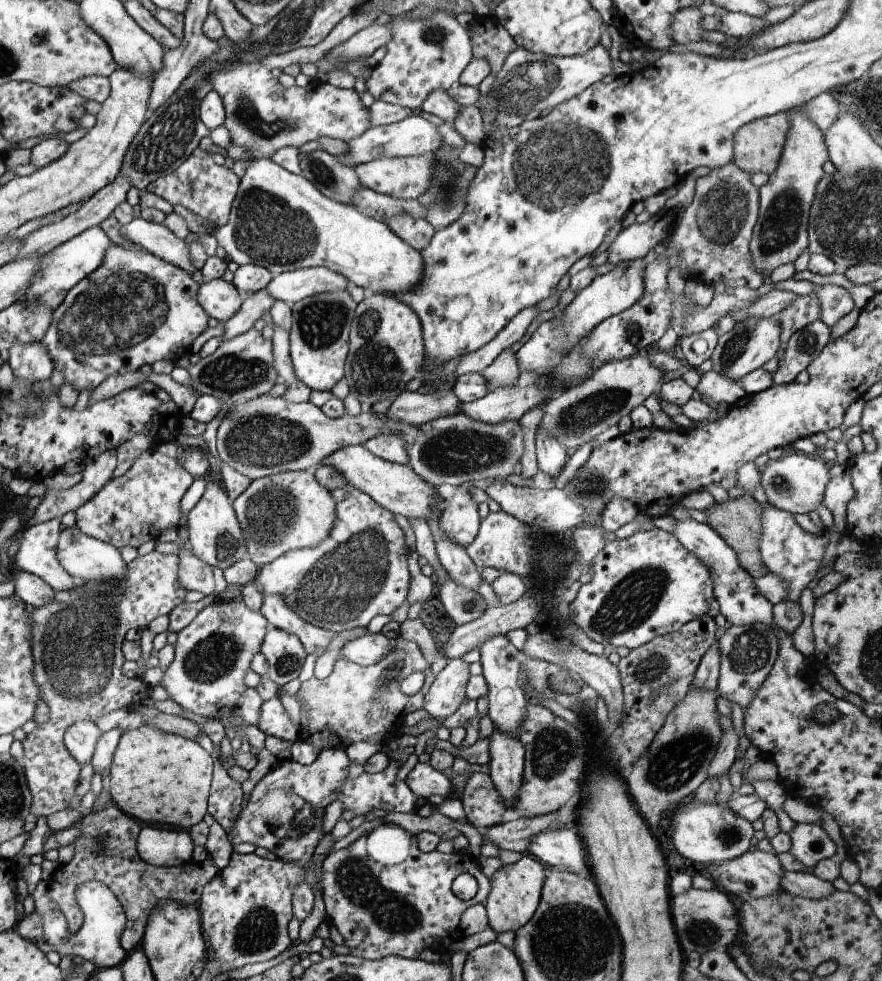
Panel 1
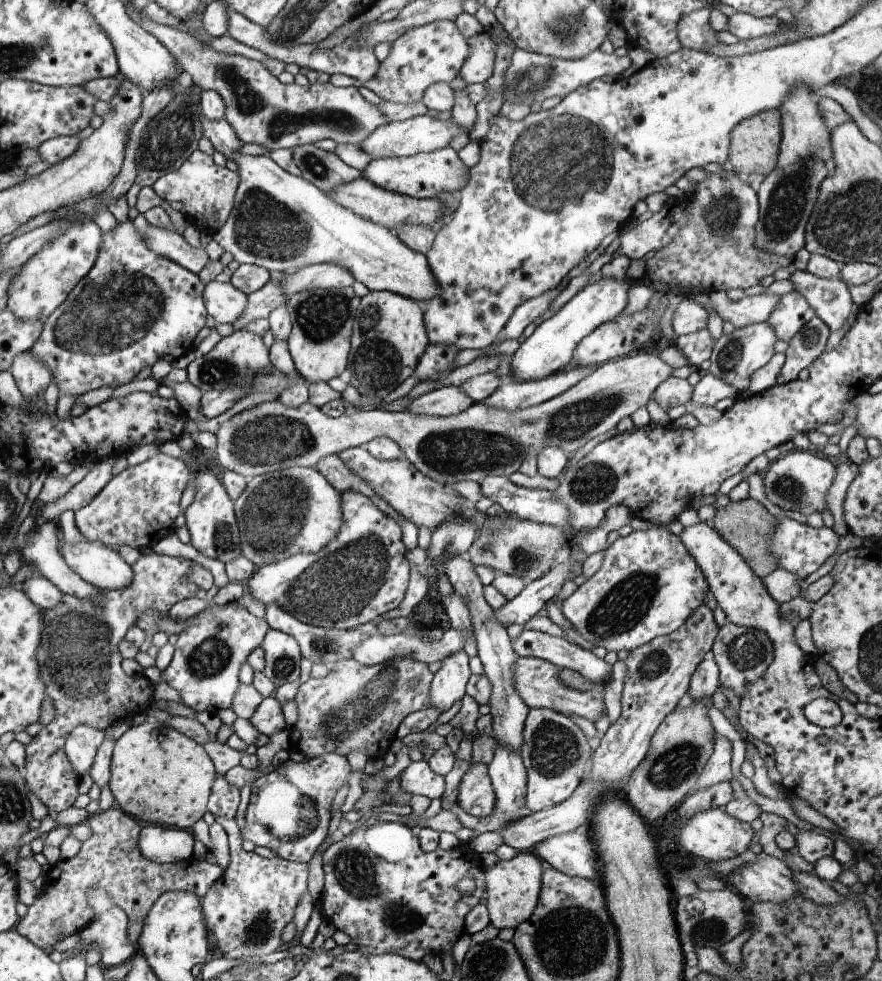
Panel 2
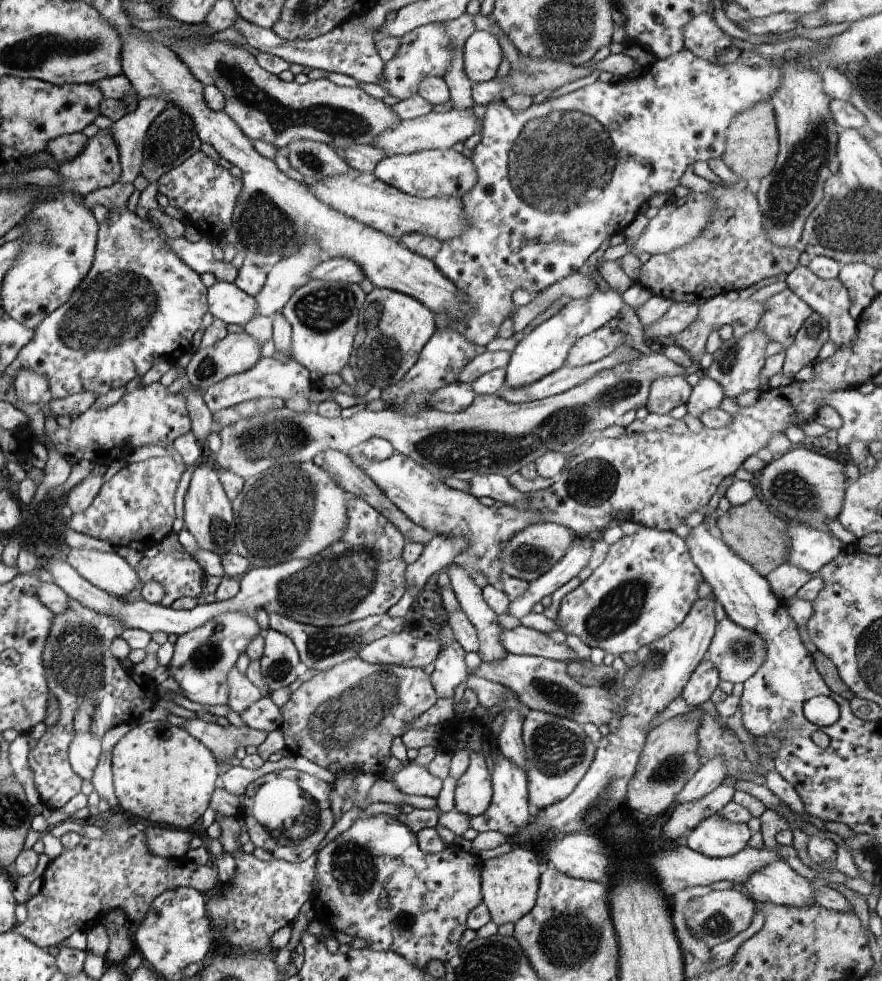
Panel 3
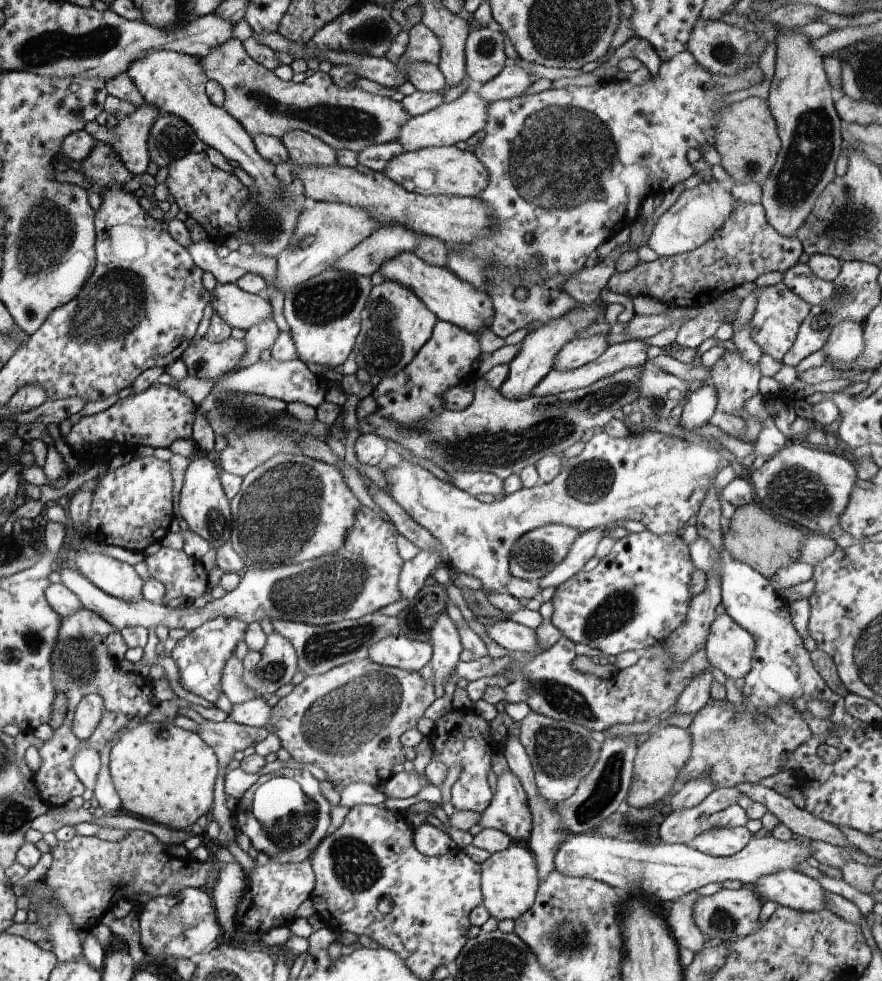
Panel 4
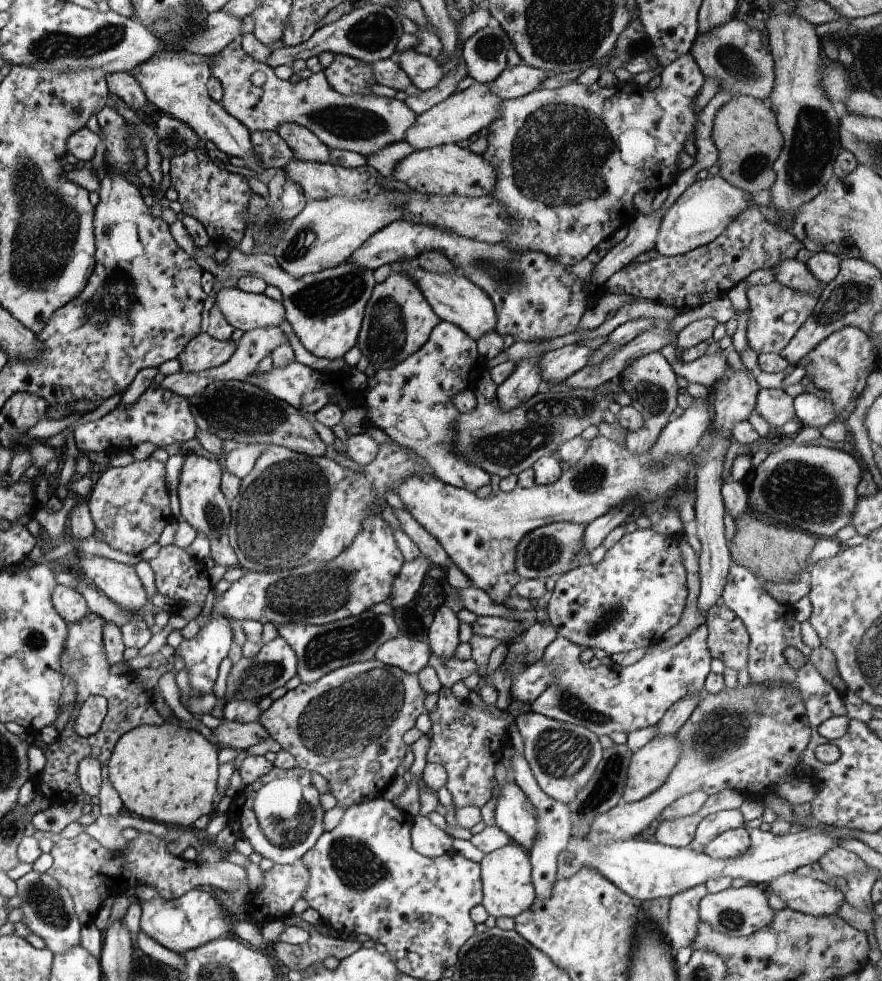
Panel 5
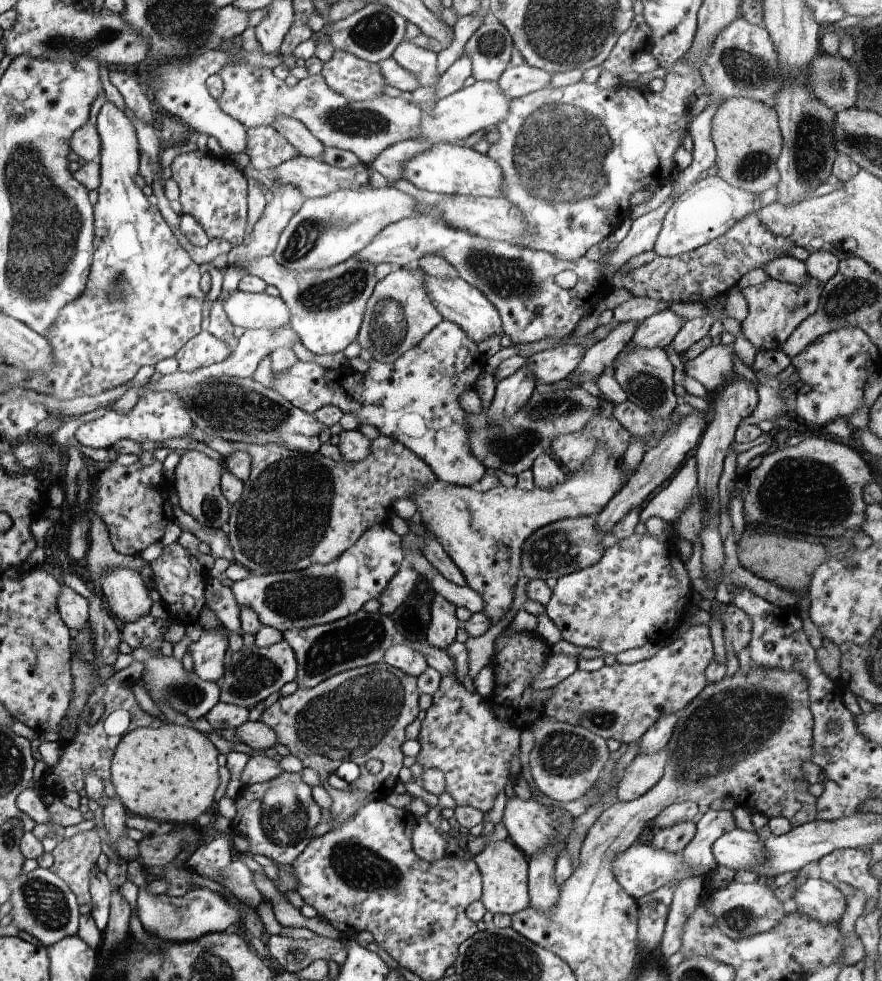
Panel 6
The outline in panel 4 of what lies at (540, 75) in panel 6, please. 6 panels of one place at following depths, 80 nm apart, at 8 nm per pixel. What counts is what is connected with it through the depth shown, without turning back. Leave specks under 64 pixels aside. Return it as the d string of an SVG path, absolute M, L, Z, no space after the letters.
M517 65L505 66L498 76L484 83L479 90L479 96L488 102L500 99L520 97L534 82L536 77Z

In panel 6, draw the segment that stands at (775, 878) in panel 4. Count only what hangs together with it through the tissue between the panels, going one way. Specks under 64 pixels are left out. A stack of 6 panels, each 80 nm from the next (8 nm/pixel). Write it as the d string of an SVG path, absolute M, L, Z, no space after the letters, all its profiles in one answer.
M810 878L798 886L793 898L798 910L806 912L810 918L822 924L840 922L847 908L844 894L821 878Z

